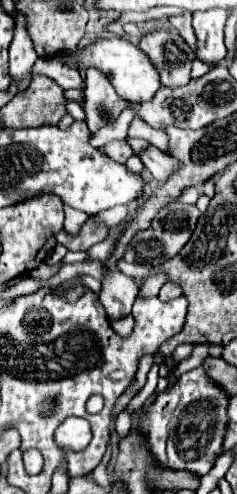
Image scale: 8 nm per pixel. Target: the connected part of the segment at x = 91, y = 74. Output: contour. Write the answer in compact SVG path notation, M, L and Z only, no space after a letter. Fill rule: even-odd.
M89 67L85 73L85 121L89 125L89 131L97 131L103 125L109 125L119 117L119 113L127 109L127 101L121 99L109 77L105 73L99 73L99 69Z

